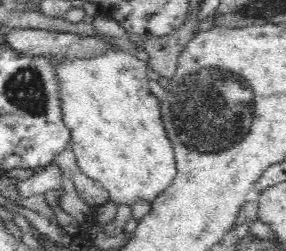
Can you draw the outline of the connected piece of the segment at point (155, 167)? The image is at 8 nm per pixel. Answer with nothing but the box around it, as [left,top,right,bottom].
[56,51,176,209]

